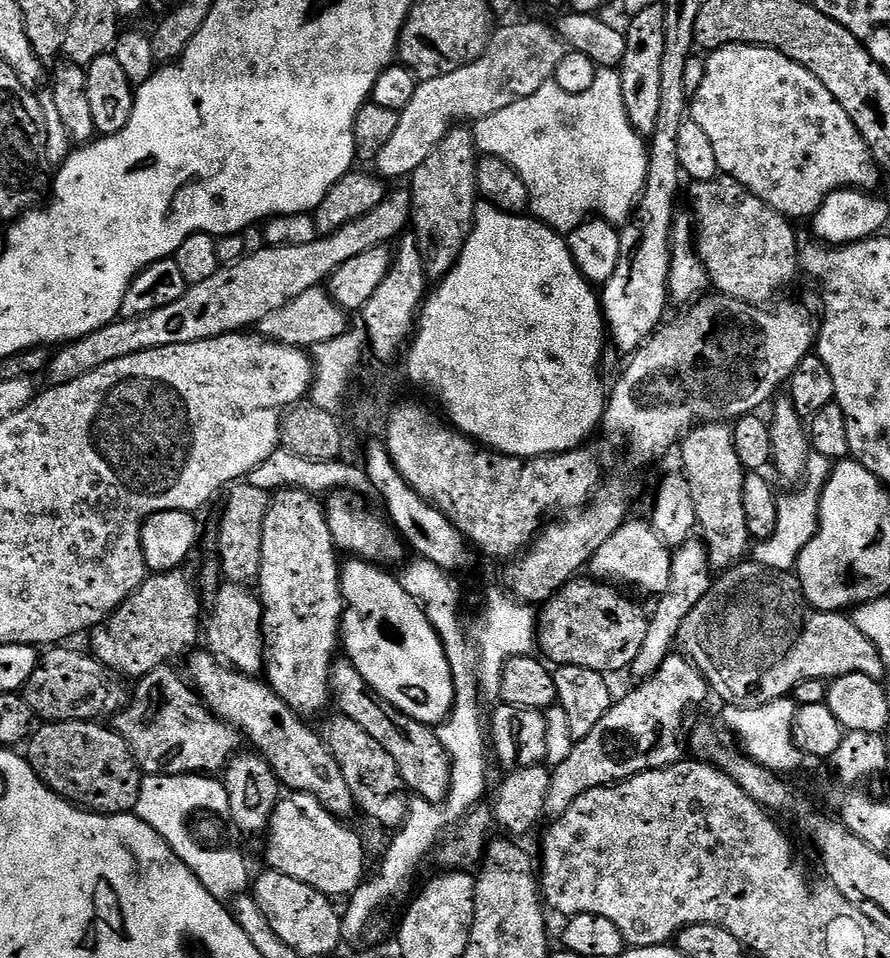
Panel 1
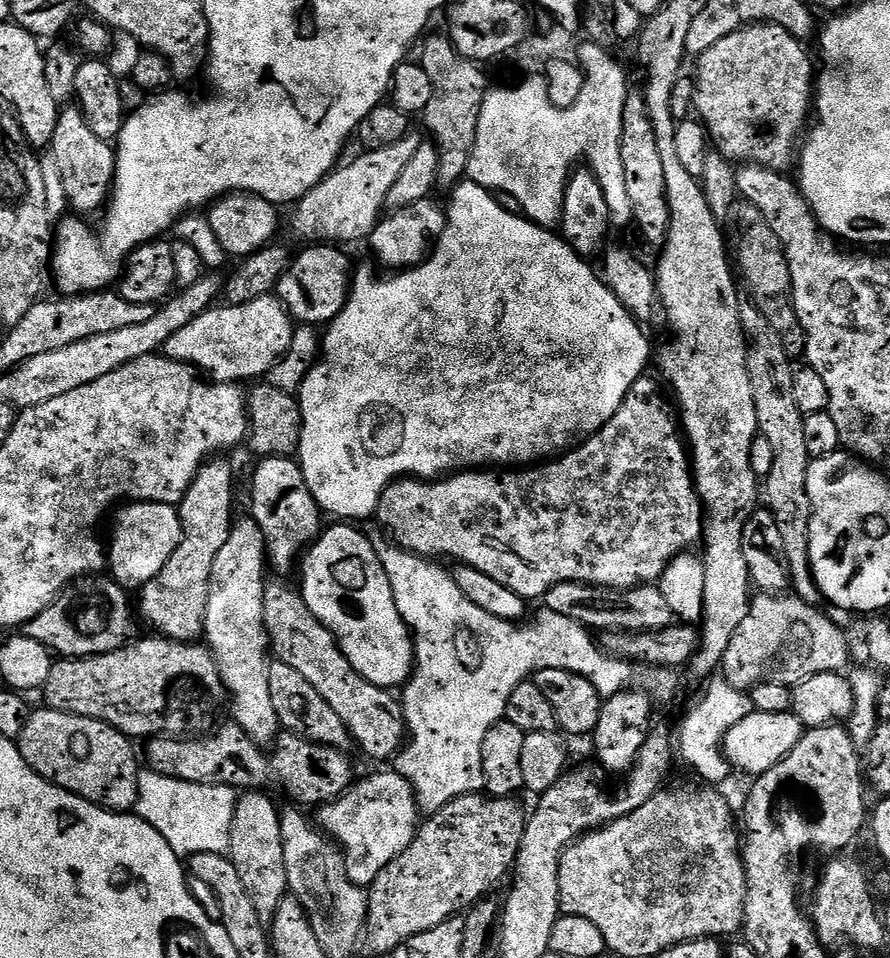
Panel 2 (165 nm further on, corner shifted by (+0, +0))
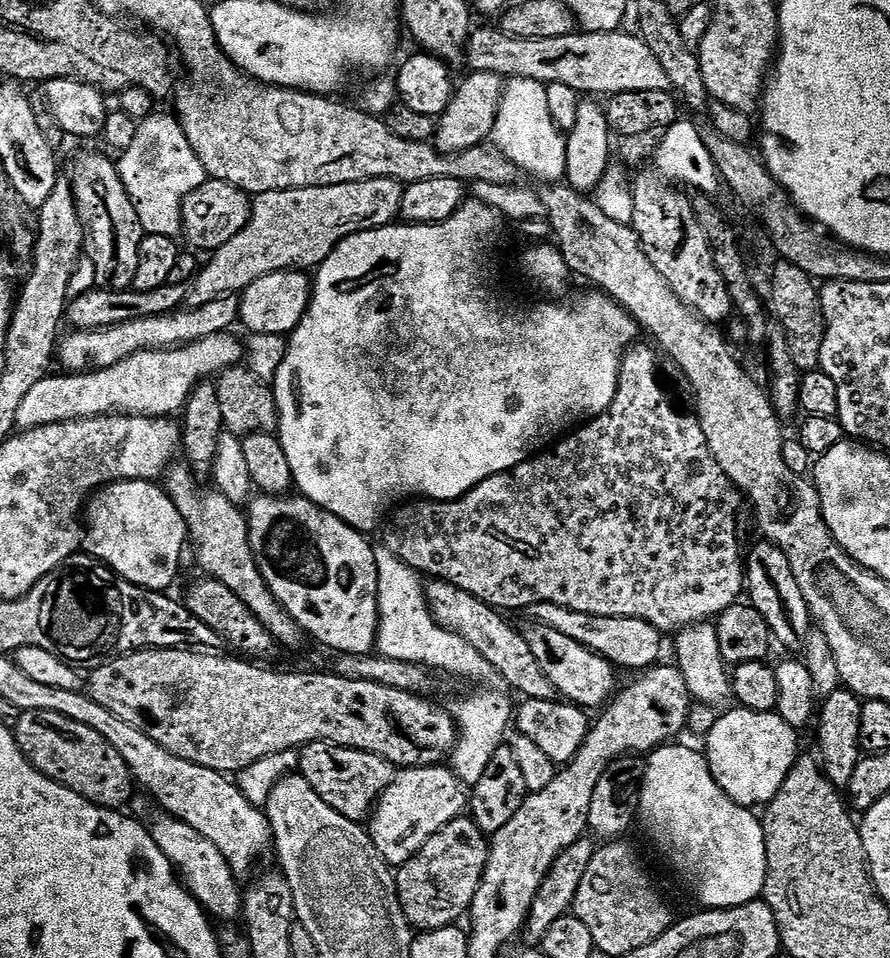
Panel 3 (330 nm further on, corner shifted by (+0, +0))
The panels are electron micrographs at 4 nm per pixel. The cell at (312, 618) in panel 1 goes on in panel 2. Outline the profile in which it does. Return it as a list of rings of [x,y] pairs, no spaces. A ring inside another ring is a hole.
[[[265,456],[252,476],[251,519],[262,530],[267,559],[280,572],[288,572],[322,531],[322,509],[316,503],[299,463],[286,456]]]

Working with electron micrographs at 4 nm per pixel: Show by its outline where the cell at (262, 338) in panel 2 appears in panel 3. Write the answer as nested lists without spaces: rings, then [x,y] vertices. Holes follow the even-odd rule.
[[[226,331],[193,344],[183,344],[181,348],[139,352],[127,356],[114,366],[91,372],[45,375],[44,380],[22,398],[22,404],[18,406],[16,428],[27,430],[67,420],[89,420],[95,416],[113,414],[175,417],[202,378],[216,378],[245,359],[245,345],[232,335],[236,334]]]

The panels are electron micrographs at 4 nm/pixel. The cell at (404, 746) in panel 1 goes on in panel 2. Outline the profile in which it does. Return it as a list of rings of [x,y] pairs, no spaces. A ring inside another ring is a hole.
[[[269,579],[264,586],[264,617],[266,618],[270,648],[275,659],[286,662],[286,666],[294,666],[294,670],[298,670],[298,674],[302,674],[302,678],[306,678],[306,682],[310,682],[310,686],[314,686],[314,690],[318,690],[318,694],[322,694],[322,698],[326,698],[326,702],[330,702],[334,714],[338,714],[338,718],[342,718],[353,741],[358,746],[360,744],[370,759],[391,761],[406,743],[408,723],[404,720],[403,703],[397,697],[395,700],[392,697],[395,695],[389,689],[374,686],[374,682],[362,678],[362,674],[358,674],[358,670],[354,670],[354,666],[350,666],[350,658],[346,658],[346,654],[340,649],[336,635],[321,620],[314,618],[314,614],[306,606],[303,596],[295,587],[287,588],[282,581]]]

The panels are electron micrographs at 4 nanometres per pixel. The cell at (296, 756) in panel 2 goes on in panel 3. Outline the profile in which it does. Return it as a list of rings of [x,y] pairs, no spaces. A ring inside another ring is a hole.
[[[324,740],[310,742],[299,749],[299,775],[310,782],[310,786],[338,814],[357,822],[369,819],[370,813],[376,807],[377,800],[390,786],[394,775],[394,765],[386,762],[378,754],[370,754],[353,748],[343,748],[337,744],[327,744]]]

